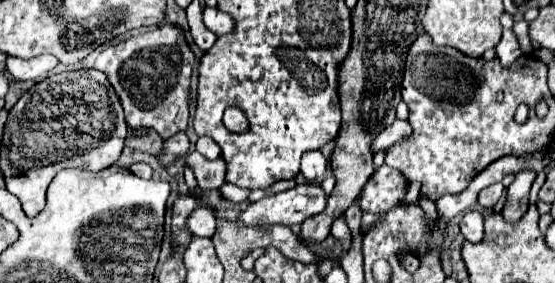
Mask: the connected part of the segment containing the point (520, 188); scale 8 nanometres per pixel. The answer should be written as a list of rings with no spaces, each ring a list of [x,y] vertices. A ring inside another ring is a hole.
[[[521,169],[515,175],[515,181],[507,187],[507,203],[503,207],[503,217],[507,223],[515,223],[527,211],[529,205],[529,189],[535,181],[537,173],[531,169]]]

